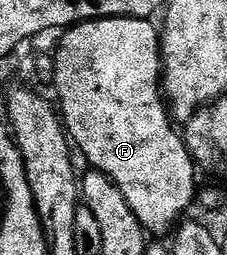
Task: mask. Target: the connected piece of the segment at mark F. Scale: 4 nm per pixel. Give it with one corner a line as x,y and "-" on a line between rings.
100,17
93,21
83,21
77,25
71,25
69,29
61,34
62,42
58,45
58,50
53,50
55,59
56,73
53,81
53,88
58,88
57,104
60,106
60,116
65,124
67,134
76,146
77,152
97,172
103,173
111,177
120,187
120,191
124,195
124,199
128,199
128,207
132,207
132,211
136,215
136,219
140,219
140,223
151,234
166,233
175,228
183,220
182,212
195,204
196,188
194,189
194,173
196,174
196,166
193,157
190,156
189,149
181,132
178,133
173,129
172,113
168,108
167,102
164,100
164,78
162,75
162,42
160,40
160,29
154,26
155,22
150,19
140,17

